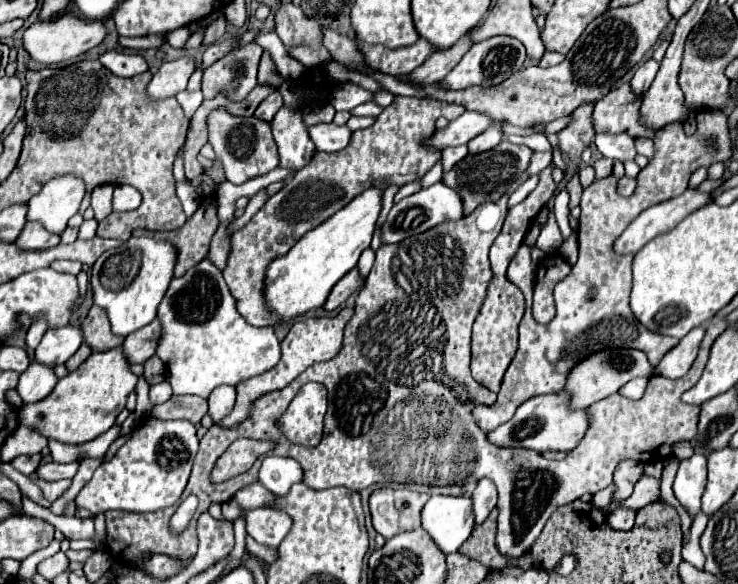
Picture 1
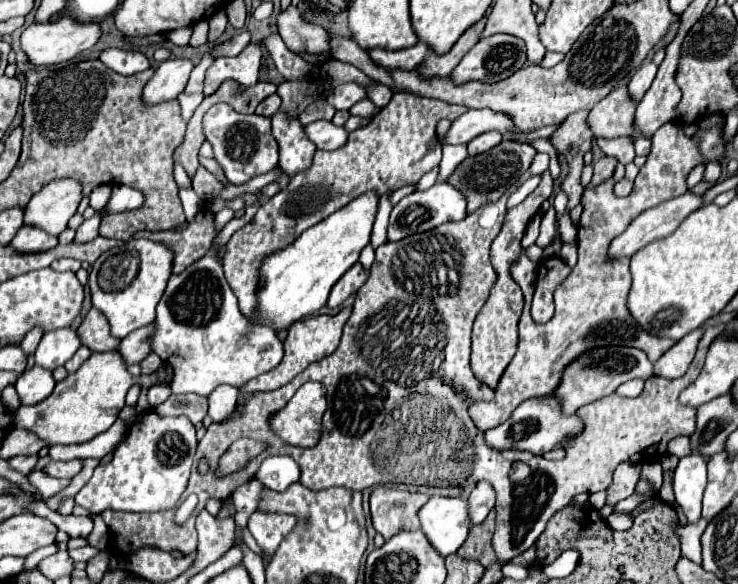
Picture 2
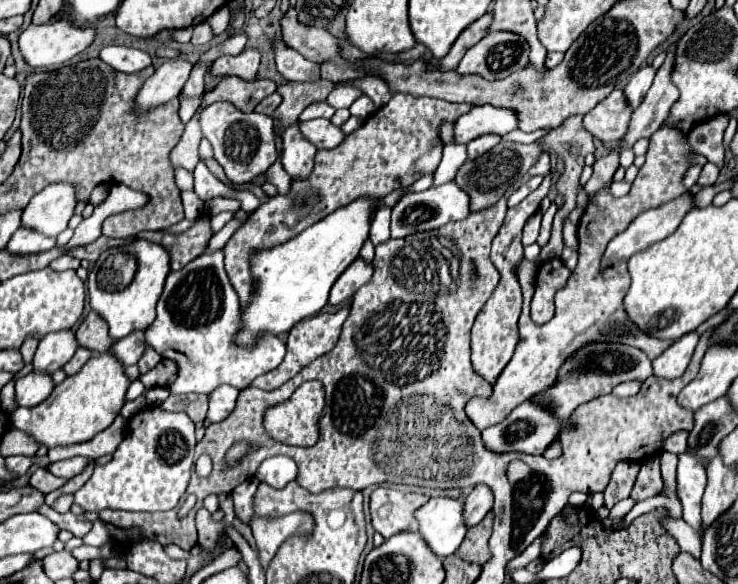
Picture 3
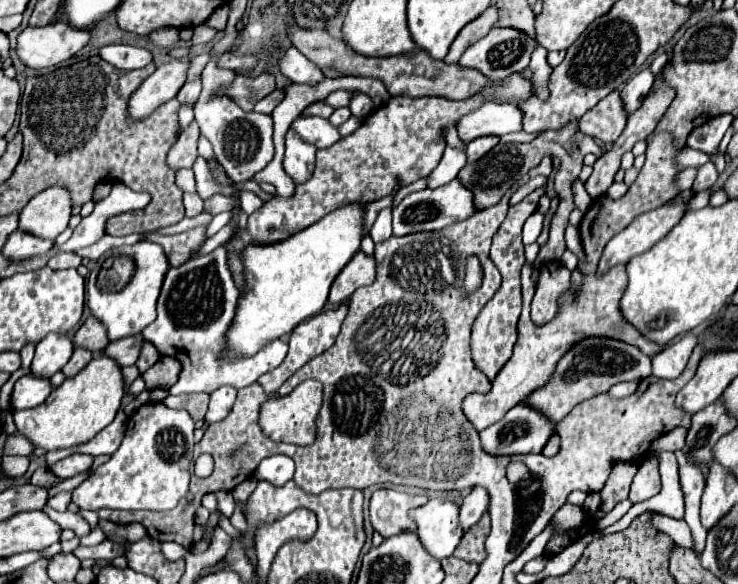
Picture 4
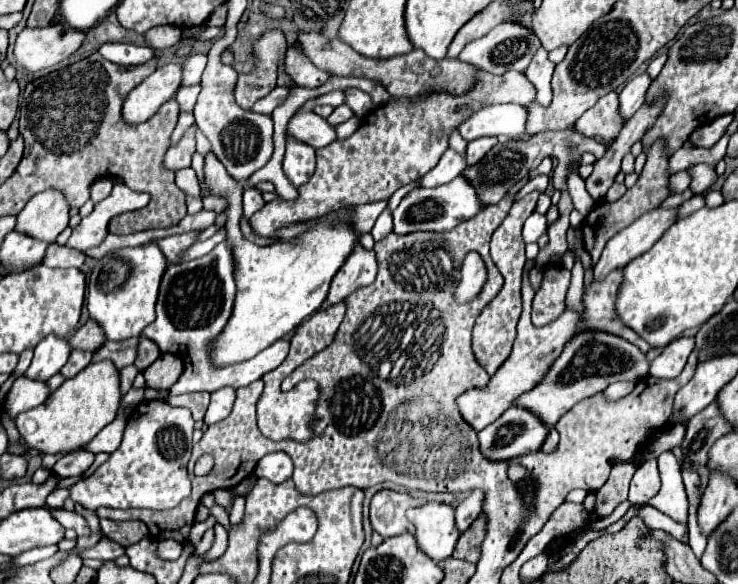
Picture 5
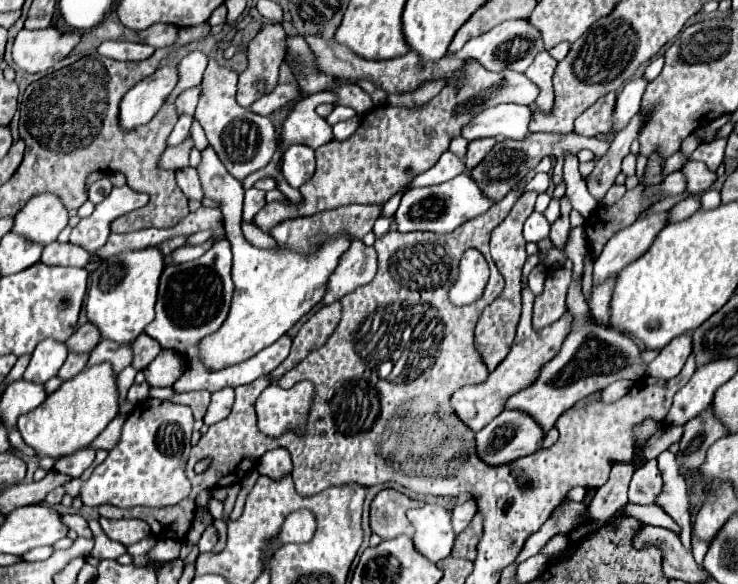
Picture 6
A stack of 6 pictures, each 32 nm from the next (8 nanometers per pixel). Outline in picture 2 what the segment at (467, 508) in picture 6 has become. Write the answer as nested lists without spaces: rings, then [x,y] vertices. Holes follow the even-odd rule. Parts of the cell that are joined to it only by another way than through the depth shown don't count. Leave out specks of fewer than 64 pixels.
[[[488,482],[476,484],[476,488],[468,496],[470,522],[480,524],[488,516],[488,512],[494,508],[494,500],[496,500],[496,494],[494,494],[494,490],[492,490],[492,486]]]

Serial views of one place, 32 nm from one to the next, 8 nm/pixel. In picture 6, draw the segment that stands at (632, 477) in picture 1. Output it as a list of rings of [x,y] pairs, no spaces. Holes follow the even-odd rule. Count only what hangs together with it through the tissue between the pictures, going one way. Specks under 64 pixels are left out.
[[[614,464],[610,472],[610,484],[606,482],[596,490],[590,506],[580,514],[580,520],[603,523],[611,518],[616,510],[628,504],[628,489],[634,466],[632,464]]]

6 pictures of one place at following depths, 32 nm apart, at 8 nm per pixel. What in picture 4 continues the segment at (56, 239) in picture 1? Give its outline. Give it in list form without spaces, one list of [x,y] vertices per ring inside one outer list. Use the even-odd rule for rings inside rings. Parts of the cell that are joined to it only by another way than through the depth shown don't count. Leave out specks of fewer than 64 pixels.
[[[12,232],[2,248],[2,256],[10,262],[24,262],[46,254],[54,246],[52,240],[36,240],[36,236],[28,236],[28,232]]]

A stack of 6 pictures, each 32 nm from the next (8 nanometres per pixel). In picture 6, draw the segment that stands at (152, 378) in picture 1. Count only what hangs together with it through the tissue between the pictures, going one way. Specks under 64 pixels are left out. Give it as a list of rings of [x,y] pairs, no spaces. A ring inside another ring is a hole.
[[[140,334],[134,344],[132,344],[132,352],[134,352],[134,360],[132,366],[136,370],[144,370],[160,352],[160,344],[156,340],[152,340],[148,334]]]

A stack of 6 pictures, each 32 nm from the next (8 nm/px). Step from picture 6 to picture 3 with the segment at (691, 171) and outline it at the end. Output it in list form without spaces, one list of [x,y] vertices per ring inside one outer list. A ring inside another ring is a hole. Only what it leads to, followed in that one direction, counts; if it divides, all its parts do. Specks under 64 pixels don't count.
[[[706,162],[706,164],[704,164],[704,168],[702,168],[702,172],[700,172],[700,176],[698,176],[696,186],[700,186],[700,188],[712,186],[712,184],[716,182],[716,178],[718,178],[718,172],[720,172],[720,170],[718,170],[712,162]]]

